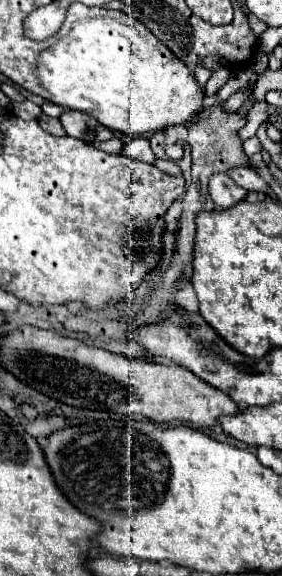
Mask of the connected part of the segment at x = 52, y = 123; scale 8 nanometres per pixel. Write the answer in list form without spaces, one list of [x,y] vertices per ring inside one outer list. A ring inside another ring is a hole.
[[[41,114],[39,118],[40,126],[47,132],[56,136],[65,136],[66,133],[58,118],[48,117],[45,114]]]

